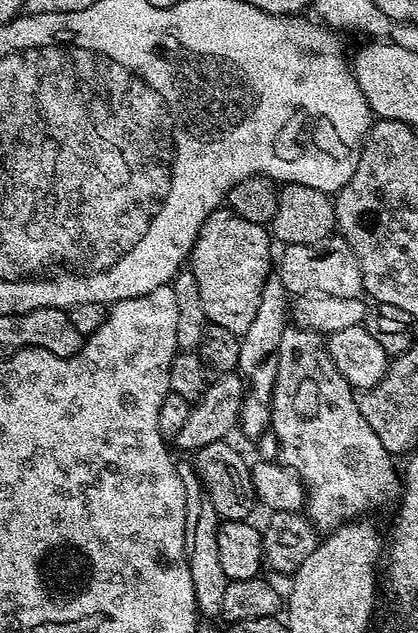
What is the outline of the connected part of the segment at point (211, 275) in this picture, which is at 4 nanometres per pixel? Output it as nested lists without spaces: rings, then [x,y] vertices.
[[[227,206],[217,208],[202,222],[192,247],[190,270],[198,278],[202,310],[206,310],[208,323],[243,336],[250,322],[254,322],[254,314],[258,314],[262,286],[266,286],[274,272],[272,244],[273,237],[265,225],[246,222],[246,218],[234,214]]]

